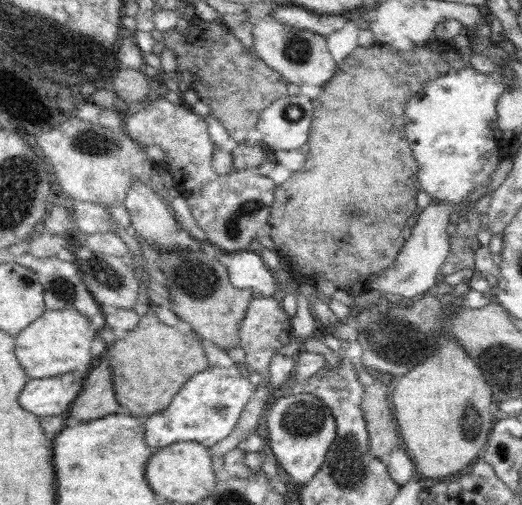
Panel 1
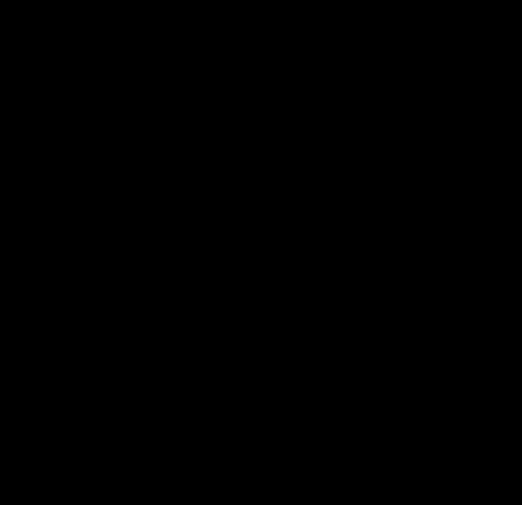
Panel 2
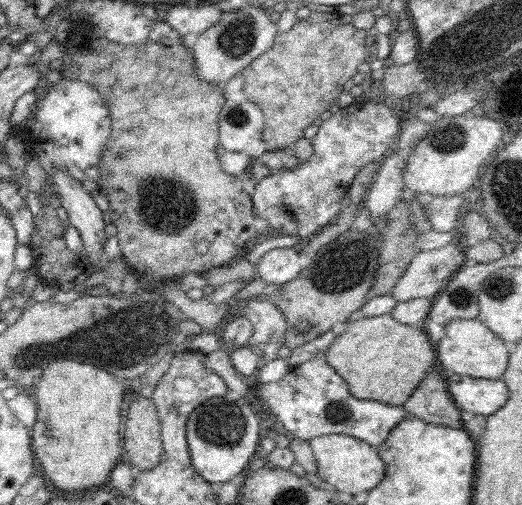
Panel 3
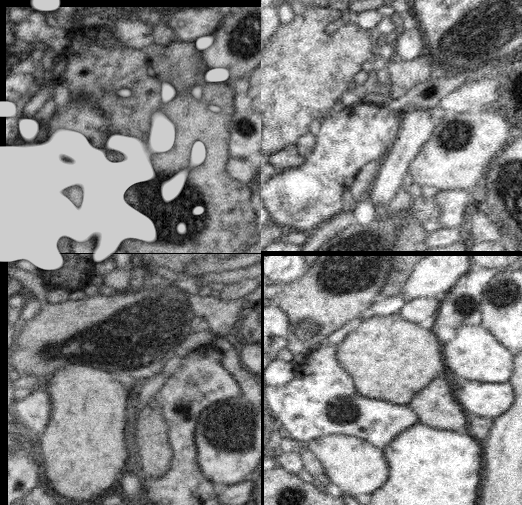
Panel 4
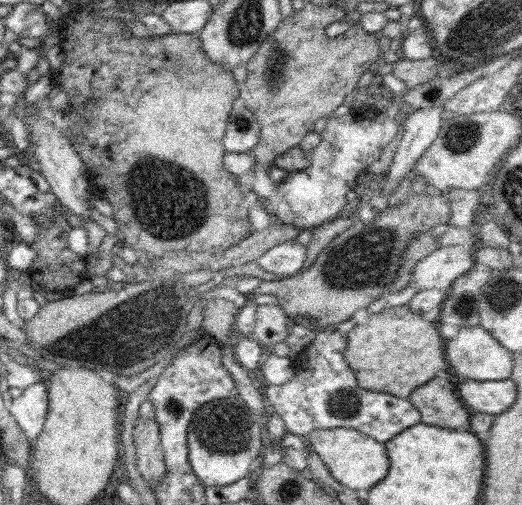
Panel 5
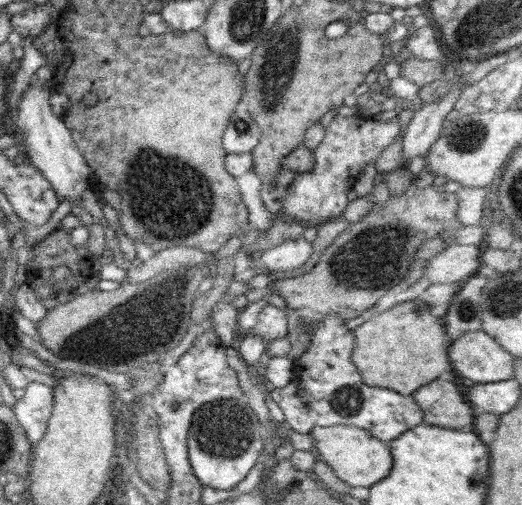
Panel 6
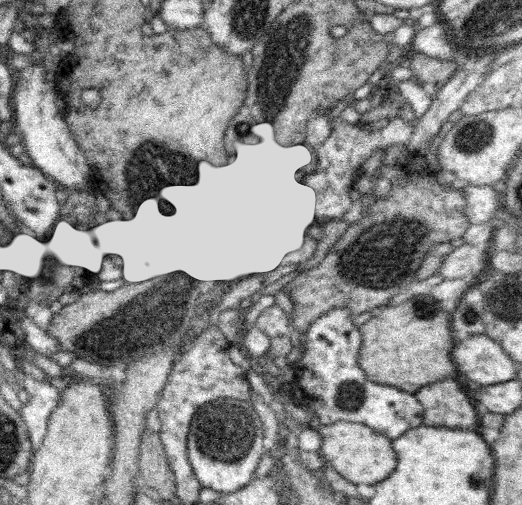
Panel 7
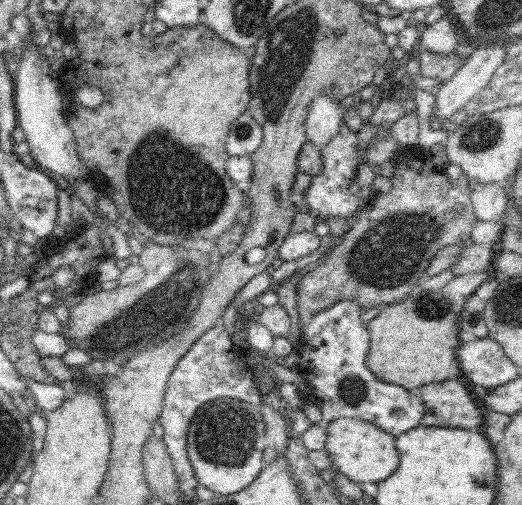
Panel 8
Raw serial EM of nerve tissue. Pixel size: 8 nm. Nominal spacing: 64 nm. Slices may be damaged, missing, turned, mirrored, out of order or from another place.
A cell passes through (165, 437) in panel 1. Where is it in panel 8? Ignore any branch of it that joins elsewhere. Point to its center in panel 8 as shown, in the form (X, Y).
(334, 346)

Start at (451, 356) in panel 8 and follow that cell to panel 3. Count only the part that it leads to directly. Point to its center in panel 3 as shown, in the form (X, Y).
(384, 361)

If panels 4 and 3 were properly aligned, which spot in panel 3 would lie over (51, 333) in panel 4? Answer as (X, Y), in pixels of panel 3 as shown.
(43, 332)

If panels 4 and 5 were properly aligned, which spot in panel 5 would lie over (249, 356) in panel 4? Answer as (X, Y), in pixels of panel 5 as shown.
(241, 355)

